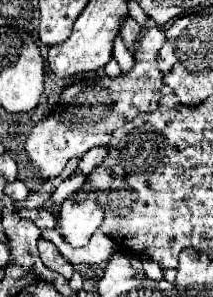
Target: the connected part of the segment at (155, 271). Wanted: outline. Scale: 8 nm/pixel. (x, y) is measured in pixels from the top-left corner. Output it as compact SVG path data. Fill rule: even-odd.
M141 258L141 261L145 274L148 278L155 281L164 280L163 272L156 262L153 262L153 260L147 260L145 258Z

